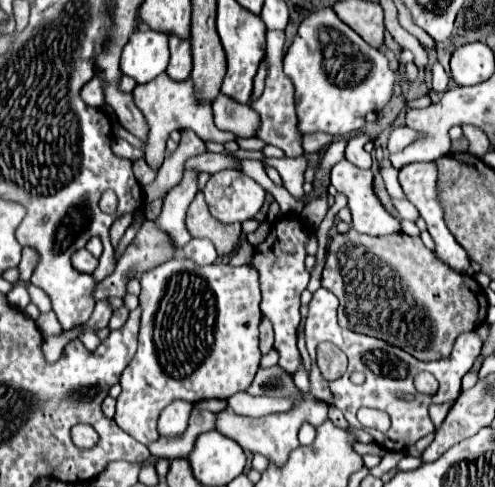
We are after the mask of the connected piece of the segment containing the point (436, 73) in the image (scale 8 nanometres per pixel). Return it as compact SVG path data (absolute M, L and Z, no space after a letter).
M434 63L432 65L432 89L442 93L446 91L446 87L448 87L448 75L440 63Z

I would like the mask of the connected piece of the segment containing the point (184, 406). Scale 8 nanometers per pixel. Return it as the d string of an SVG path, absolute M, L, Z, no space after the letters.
M172 401L158 419L158 433L162 437L178 437L186 431L188 415L190 415L192 403L188 401Z

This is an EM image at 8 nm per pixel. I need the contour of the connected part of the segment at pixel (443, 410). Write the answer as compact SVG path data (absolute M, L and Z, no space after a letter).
M454 401L442 403L442 405L432 405L430 407L430 419L434 421L434 427L436 429L438 429L438 425L442 425L442 421L446 419L446 413L452 409L452 405L454 405Z

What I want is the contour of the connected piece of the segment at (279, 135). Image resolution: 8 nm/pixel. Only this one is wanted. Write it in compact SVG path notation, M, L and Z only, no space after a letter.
M268 31L266 35L266 59L268 59L268 75L264 93L250 103L250 107L260 115L260 127L256 137L266 145L274 145L284 151L286 157L300 157L302 151L302 135L296 129L296 111L294 111L294 85L282 71L282 49L284 49L284 31Z

